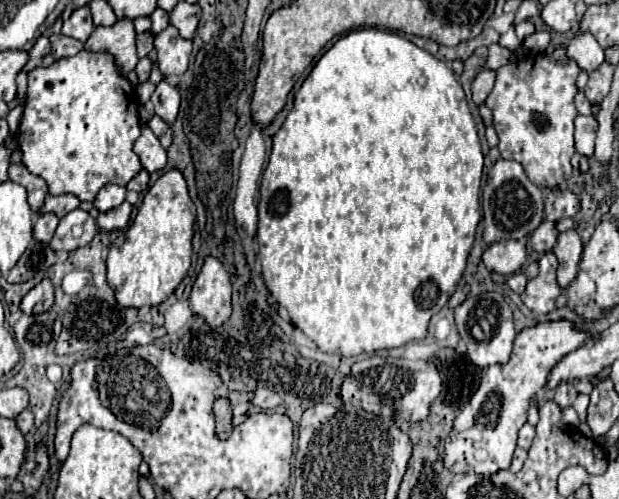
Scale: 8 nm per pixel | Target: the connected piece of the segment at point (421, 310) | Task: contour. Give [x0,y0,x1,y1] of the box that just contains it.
[257,29,483,357]

